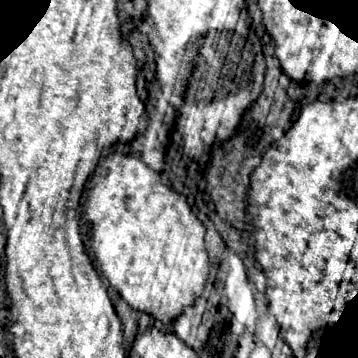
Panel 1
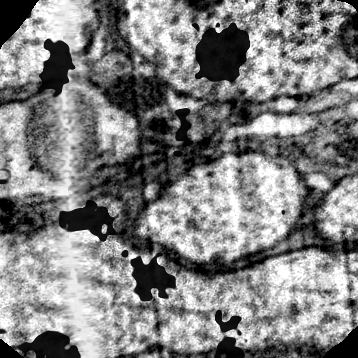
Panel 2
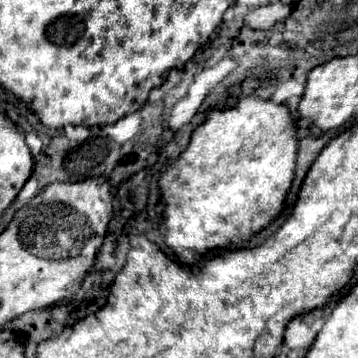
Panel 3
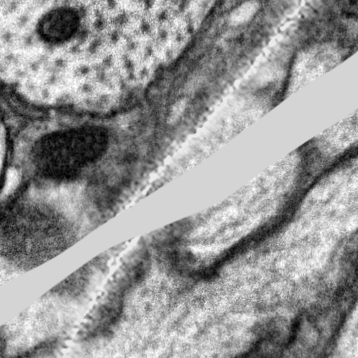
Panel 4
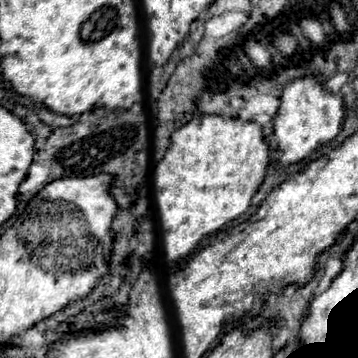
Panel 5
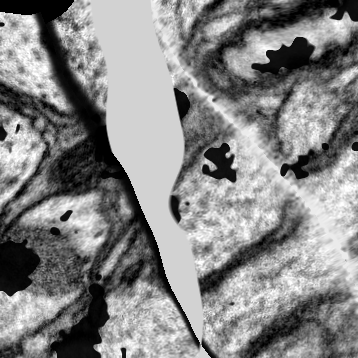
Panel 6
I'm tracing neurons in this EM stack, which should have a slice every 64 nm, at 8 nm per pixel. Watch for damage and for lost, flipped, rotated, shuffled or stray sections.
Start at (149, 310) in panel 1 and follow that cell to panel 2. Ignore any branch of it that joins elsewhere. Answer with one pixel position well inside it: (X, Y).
(238, 206)

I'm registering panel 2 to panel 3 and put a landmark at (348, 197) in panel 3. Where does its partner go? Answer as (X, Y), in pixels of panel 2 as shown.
(282, 294)

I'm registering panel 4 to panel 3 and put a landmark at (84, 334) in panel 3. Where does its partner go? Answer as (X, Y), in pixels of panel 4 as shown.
(100, 348)

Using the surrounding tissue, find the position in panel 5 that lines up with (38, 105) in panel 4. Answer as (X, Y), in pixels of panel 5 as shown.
(69, 114)

